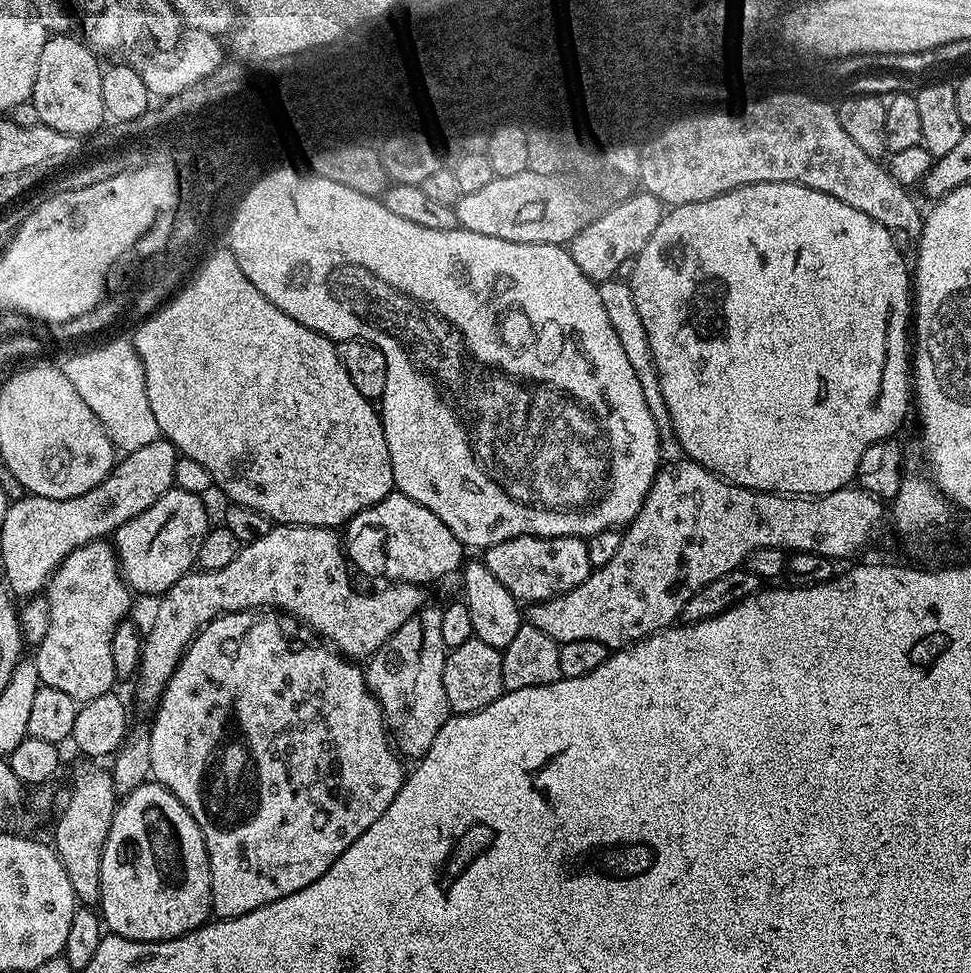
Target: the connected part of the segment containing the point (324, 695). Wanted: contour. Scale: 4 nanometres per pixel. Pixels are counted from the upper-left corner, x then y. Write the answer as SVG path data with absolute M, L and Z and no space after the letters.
M249 610L247 612L223 612L218 618L210 621L192 639L184 657L178 662L178 666L174 670L174 674L170 678L170 682L166 686L166 690L162 694L159 704L155 705L154 712L156 717L150 723L150 766L152 767L151 779L157 784L169 788L178 799L186 806L186 810L190 810L190 814L194 818L194 822L198 822L198 826L202 830L202 838L206 842L206 850L210 858L210 878L212 879L212 911L221 920L233 920L242 914L250 914L250 910L258 910L267 904L278 902L278 898L286 898L290 894L294 894L298 890L302 890L306 886L310 886L310 882L314 882L318 878L322 878L322 874L326 874L326 870L330 870L330 866L337 860L342 853L346 851L352 843L359 838L370 826L374 826L374 822L378 822L378 818L382 818L382 814L386 810L386 806L390 806L390 802L394 802L394 798L398 794L398 790L404 785L406 779L405 761L402 759L399 751L394 747L393 741L390 739L389 729L386 727L384 712L380 708L380 704L376 701L372 691L368 689L368 684L364 680L364 668L359 663L353 662L349 657L339 653L332 647L331 643L325 642L321 637L317 636L311 628L305 626L294 616L281 614L276 610Z

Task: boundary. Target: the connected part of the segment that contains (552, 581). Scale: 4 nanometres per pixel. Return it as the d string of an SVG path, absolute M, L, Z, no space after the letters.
M519 536L483 549L482 562L516 600L531 606L582 586L594 571L587 539L578 536Z

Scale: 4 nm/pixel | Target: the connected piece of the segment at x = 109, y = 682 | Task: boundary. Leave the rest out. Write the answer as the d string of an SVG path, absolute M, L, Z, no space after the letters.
M104 540L74 550L56 568L48 582L50 627L46 638L35 645L34 659L43 687L62 690L78 702L93 700L117 687L110 642L114 632L129 615L133 593L120 571L116 549Z

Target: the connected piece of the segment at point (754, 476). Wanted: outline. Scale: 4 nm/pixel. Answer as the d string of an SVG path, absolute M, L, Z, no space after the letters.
M766 182L765 184L751 184L730 190L726 194L718 194L714 198L706 198L702 202L690 202L689 204L677 204L671 210L665 211L664 217L658 222L658 230L650 234L650 242L642 246L642 250L634 257L631 265L632 293L634 304L638 306L638 314L642 314L642 326L646 326L646 338L650 338L650 350L654 358L654 366L660 383L660 399L666 402L668 422L671 435L680 443L683 455L689 460L698 462L706 470L710 470L721 480L730 484L737 484L740 488L752 488L756 492L775 492L785 496L829 496L831 492L837 492L840 488L849 487L853 483L858 462L862 454L872 444L879 440L895 437L904 415L910 412L910 313L914 308L914 296L910 291L910 268L904 265L905 253L894 246L890 229L882 226L877 220L866 218L862 210L854 210L854 206L846 206L846 202L838 202L830 194L822 194L813 188L807 188L801 184L787 184L786 182Z

